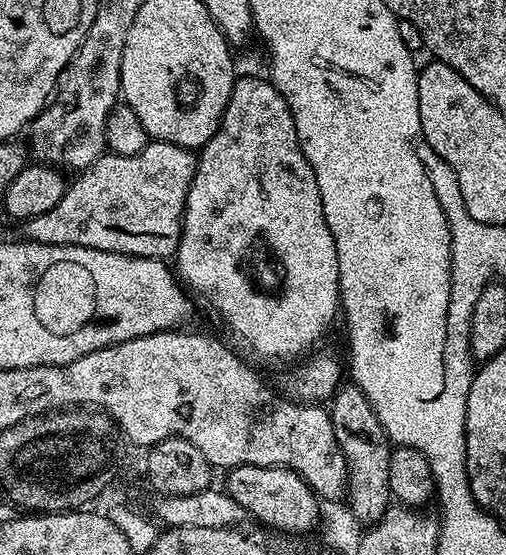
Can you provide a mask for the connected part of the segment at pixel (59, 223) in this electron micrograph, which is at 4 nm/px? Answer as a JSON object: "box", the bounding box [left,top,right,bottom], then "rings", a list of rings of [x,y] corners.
{"box":[25,141,196,260],"rings":[[[150,141],[135,155],[104,153],[93,167],[85,168],[79,174],[82,176],[67,186],[64,197],[60,197],[60,201],[56,201],[48,213],[40,213],[40,217],[25,220],[25,238],[32,243],[91,247],[108,253],[169,260],[178,249],[178,237],[182,234],[182,218],[186,212],[186,198],[195,166],[196,155],[191,148],[171,143]]]}

